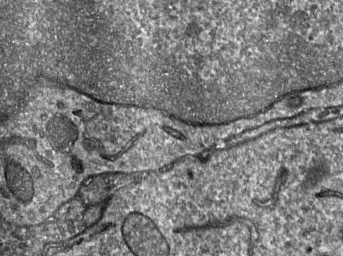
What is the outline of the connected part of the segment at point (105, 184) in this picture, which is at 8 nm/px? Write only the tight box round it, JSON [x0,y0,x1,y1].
[78,173,144,207]

